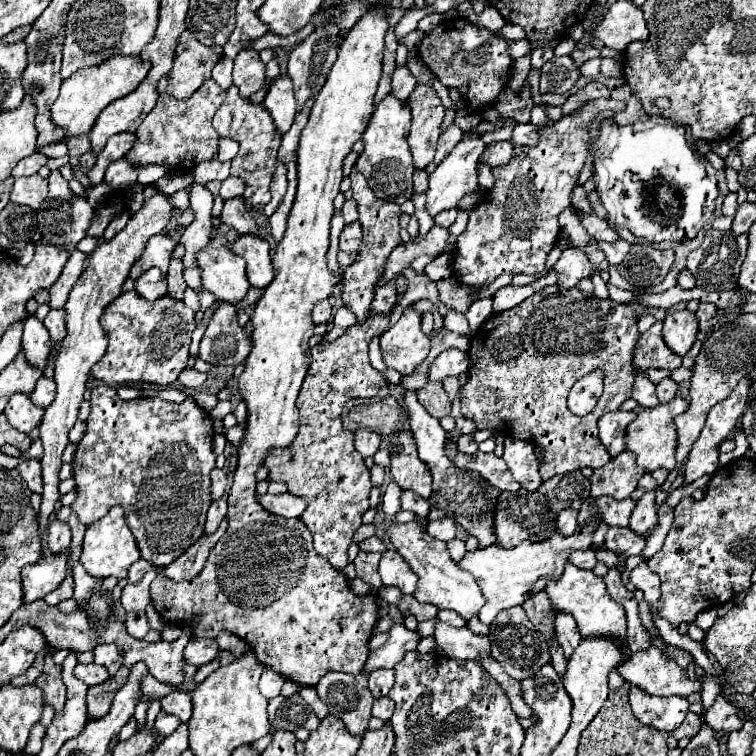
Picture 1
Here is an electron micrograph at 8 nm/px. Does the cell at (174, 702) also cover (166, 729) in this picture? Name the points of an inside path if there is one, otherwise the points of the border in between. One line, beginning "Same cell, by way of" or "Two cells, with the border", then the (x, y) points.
Two cells, with the border (162, 712), (174, 715), (175, 717), (178, 717), (182, 722)

